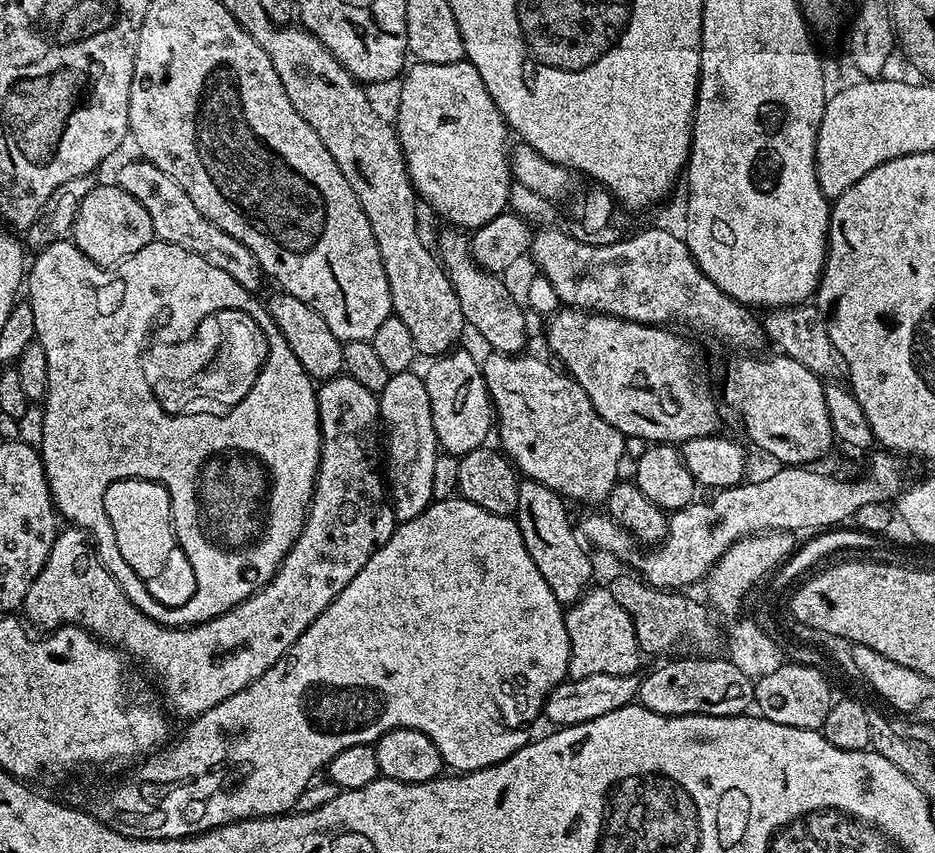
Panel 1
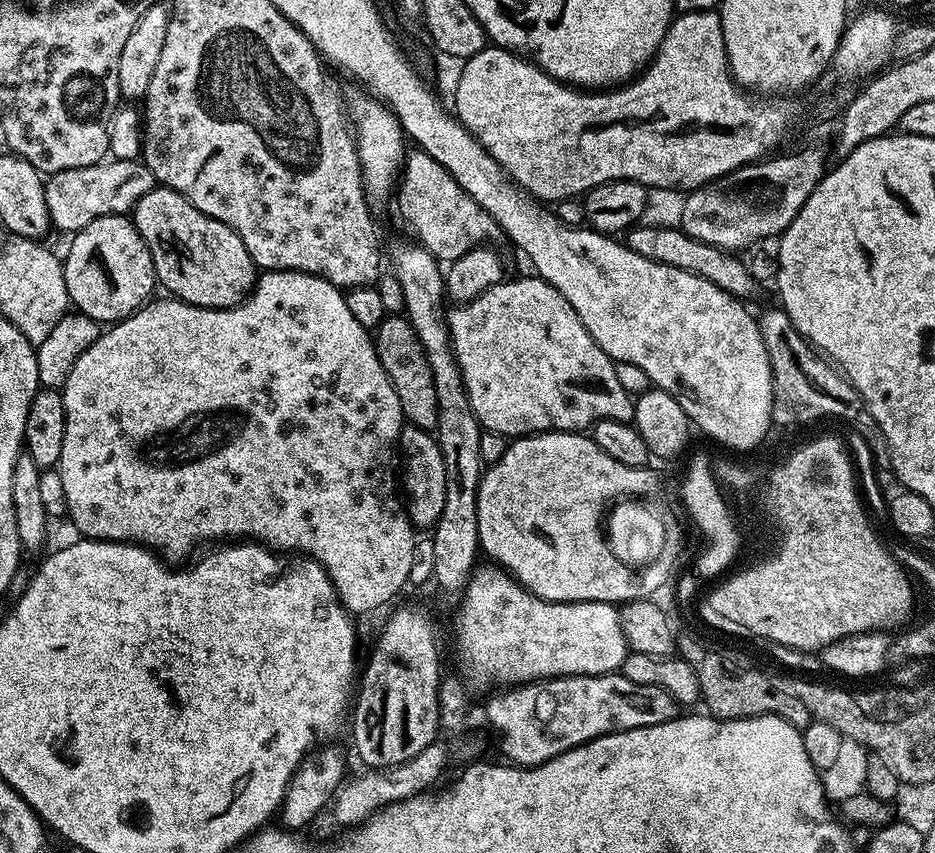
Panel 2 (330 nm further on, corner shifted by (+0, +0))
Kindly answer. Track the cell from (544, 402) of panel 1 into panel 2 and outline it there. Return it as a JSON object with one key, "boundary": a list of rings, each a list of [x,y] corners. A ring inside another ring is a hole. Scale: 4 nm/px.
{"boundary":[[[530,274],[525,280],[505,279],[499,284],[495,284],[490,290],[481,292],[478,298],[468,300],[465,308],[460,308],[450,316],[450,335],[452,337],[452,351],[456,354],[456,361],[460,364],[460,373],[464,379],[464,385],[470,398],[470,406],[474,410],[476,419],[487,431],[501,432],[509,438],[519,438],[530,436],[538,432],[578,432],[583,433],[591,429],[600,420],[613,420],[614,422],[633,423],[636,418],[636,401],[633,393],[628,393],[624,389],[624,384],[620,381],[620,376],[616,373],[617,365],[605,354],[596,344],[594,337],[588,332],[588,328],[583,324],[583,319],[579,317],[574,306],[560,293],[554,285]]]}

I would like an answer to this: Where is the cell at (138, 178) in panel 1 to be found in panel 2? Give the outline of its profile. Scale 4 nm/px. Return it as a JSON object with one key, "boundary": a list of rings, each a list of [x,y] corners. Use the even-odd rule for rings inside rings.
{"boundary":[[[139,159],[118,160],[91,164],[88,168],[75,168],[47,177],[44,193],[51,221],[67,234],[75,234],[94,218],[128,214],[140,199],[157,187],[156,175]]]}

